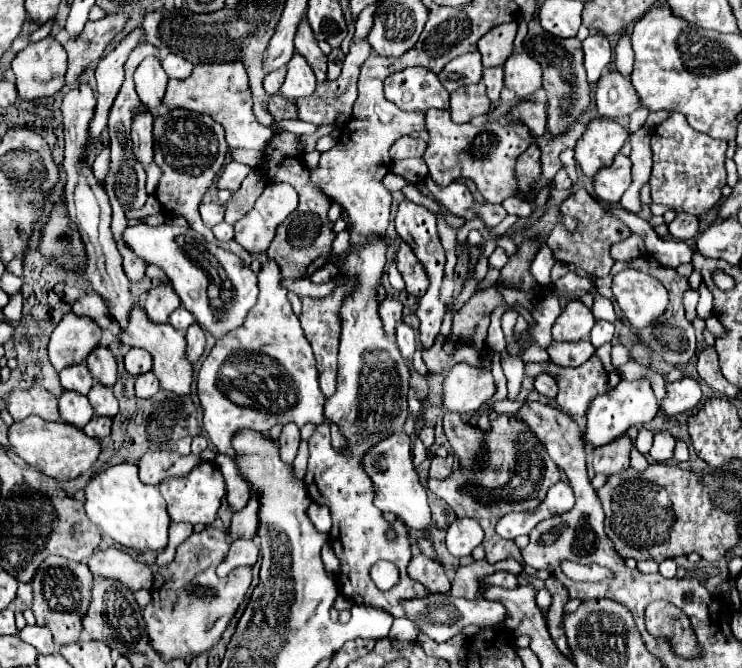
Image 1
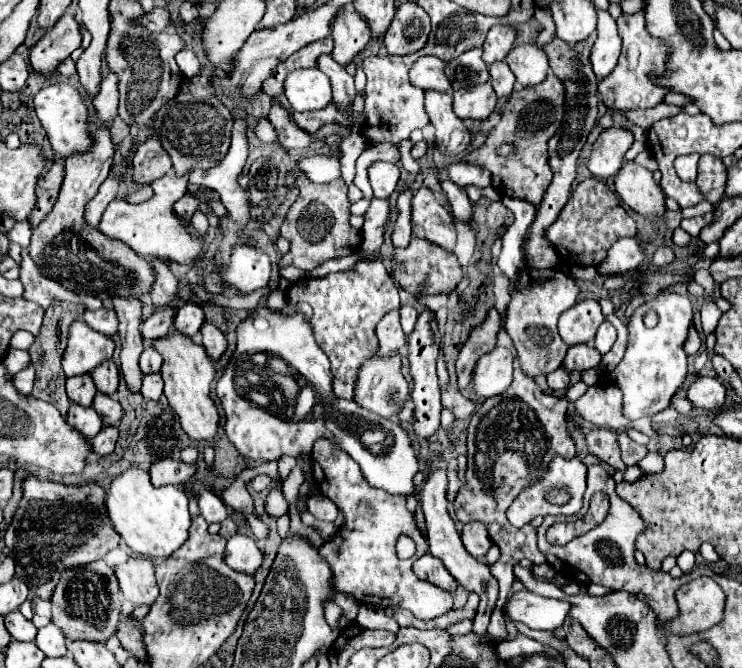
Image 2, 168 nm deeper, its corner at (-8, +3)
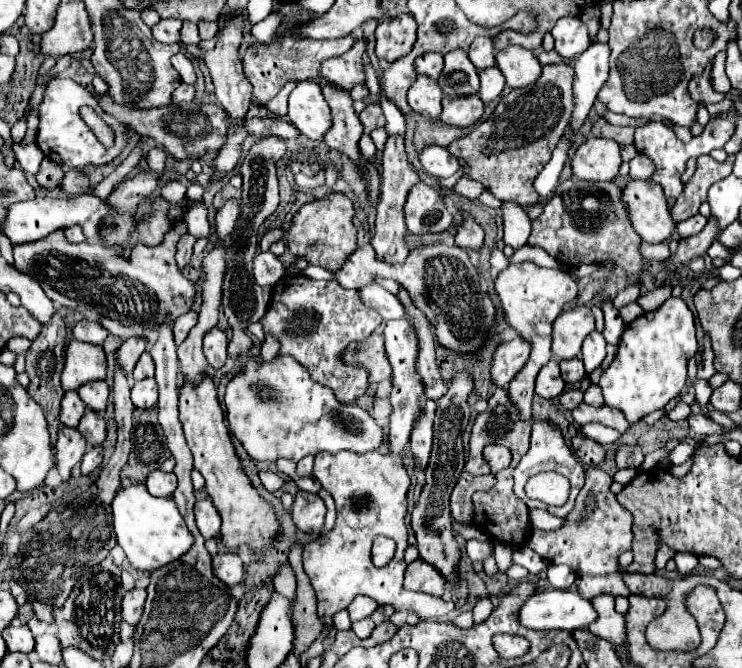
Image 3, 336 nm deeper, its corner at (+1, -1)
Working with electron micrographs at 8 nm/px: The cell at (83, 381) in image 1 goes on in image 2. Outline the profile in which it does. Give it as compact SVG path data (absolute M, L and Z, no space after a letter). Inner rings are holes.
M90 374L68 378L66 390L68 390L70 400L74 404L80 404L80 406L92 406L92 400L96 396L96 386L94 386Z

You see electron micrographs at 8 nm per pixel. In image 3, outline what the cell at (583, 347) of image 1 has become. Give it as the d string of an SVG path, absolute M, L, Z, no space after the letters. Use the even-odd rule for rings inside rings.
M573 358L573 360L561 360L559 366L561 366L563 380L565 380L567 384L577 384L577 382L585 376L583 360L579 360L579 358Z

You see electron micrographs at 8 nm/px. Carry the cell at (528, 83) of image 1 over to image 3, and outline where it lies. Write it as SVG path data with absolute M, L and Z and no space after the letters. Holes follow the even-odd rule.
M509 46L497 52L497 68L503 72L509 88L523 88L533 84L541 74L541 64L531 50Z

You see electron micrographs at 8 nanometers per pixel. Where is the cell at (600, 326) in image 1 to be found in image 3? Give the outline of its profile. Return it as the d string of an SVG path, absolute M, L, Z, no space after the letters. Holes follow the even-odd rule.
M591 332L585 342L583 342L583 350L581 350L581 360L585 362L585 370L587 374L591 374L597 366L601 366L605 358L605 338L601 332Z

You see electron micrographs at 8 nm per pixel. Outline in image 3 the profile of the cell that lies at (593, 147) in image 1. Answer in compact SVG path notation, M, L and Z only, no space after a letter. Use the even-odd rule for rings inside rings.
M587 138L573 156L573 174L579 180L609 182L615 180L621 166L621 146L607 138Z

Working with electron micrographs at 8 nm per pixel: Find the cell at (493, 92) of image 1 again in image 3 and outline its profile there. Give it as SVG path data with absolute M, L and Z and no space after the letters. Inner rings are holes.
M497 66L479 70L479 76L481 76L481 88L479 88L481 100L491 102L491 100L499 98L503 92L503 86L505 86L505 76L497 70Z

